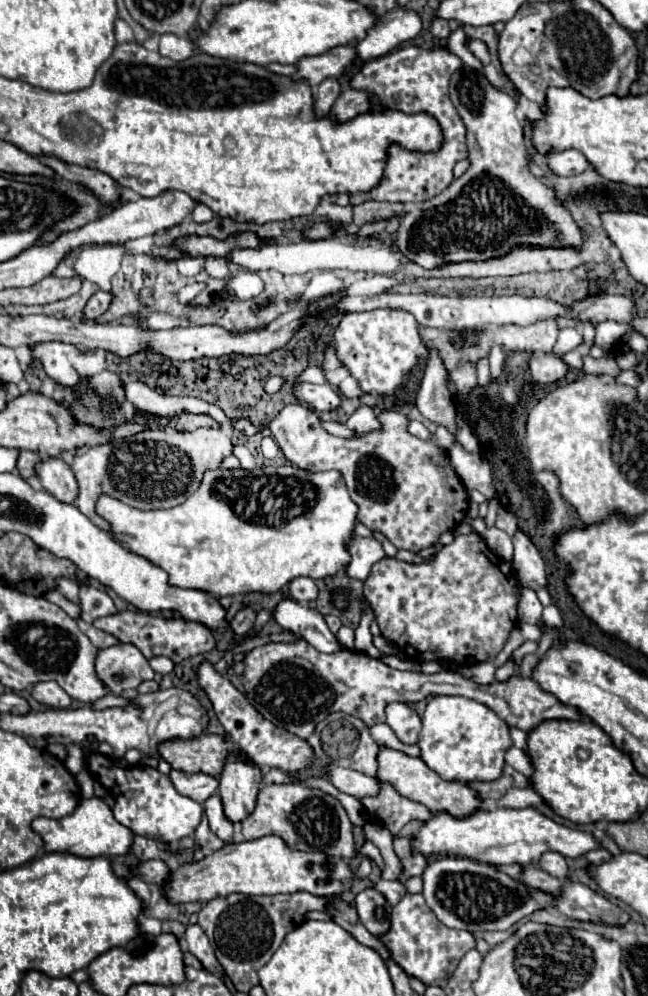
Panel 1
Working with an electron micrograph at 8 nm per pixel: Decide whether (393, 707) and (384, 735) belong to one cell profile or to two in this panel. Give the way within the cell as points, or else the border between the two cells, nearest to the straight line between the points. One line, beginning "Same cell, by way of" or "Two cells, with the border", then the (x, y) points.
Two cells, with the border (385, 723), (394, 731), (400, 742), (407, 745), (417, 744)

